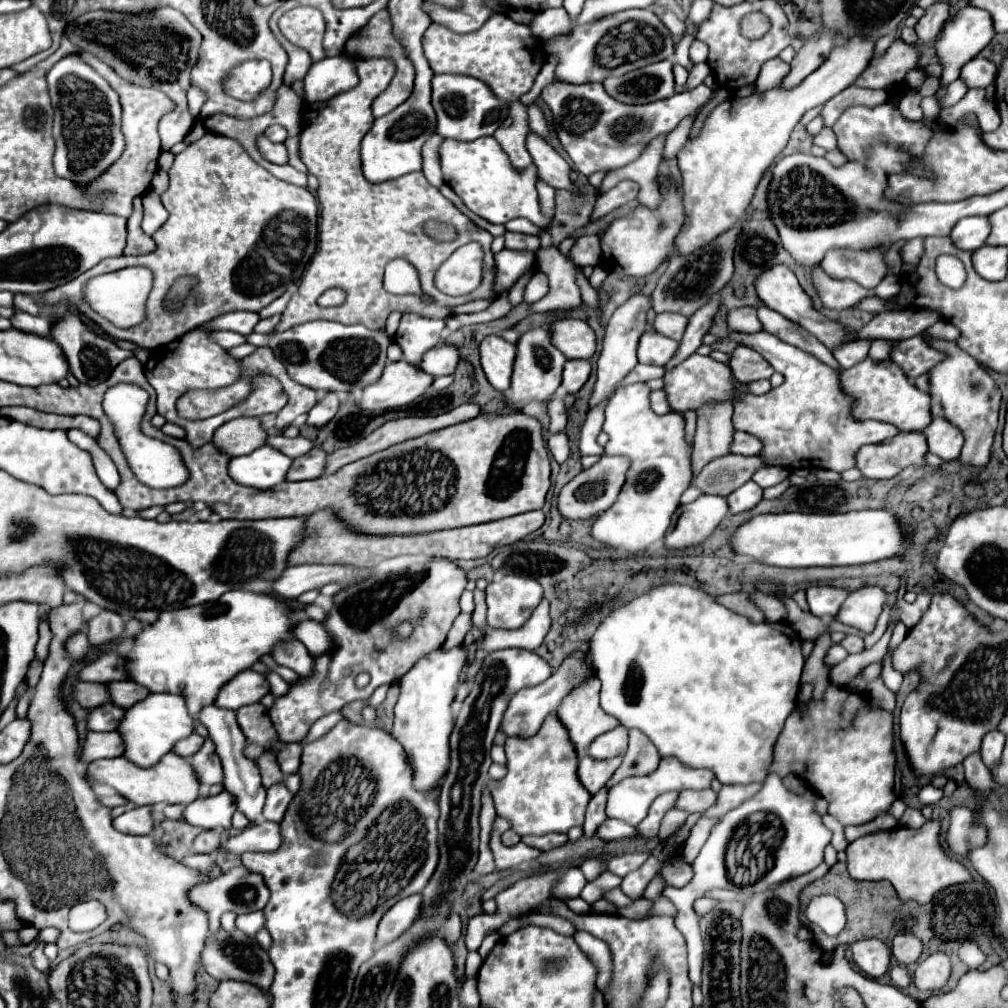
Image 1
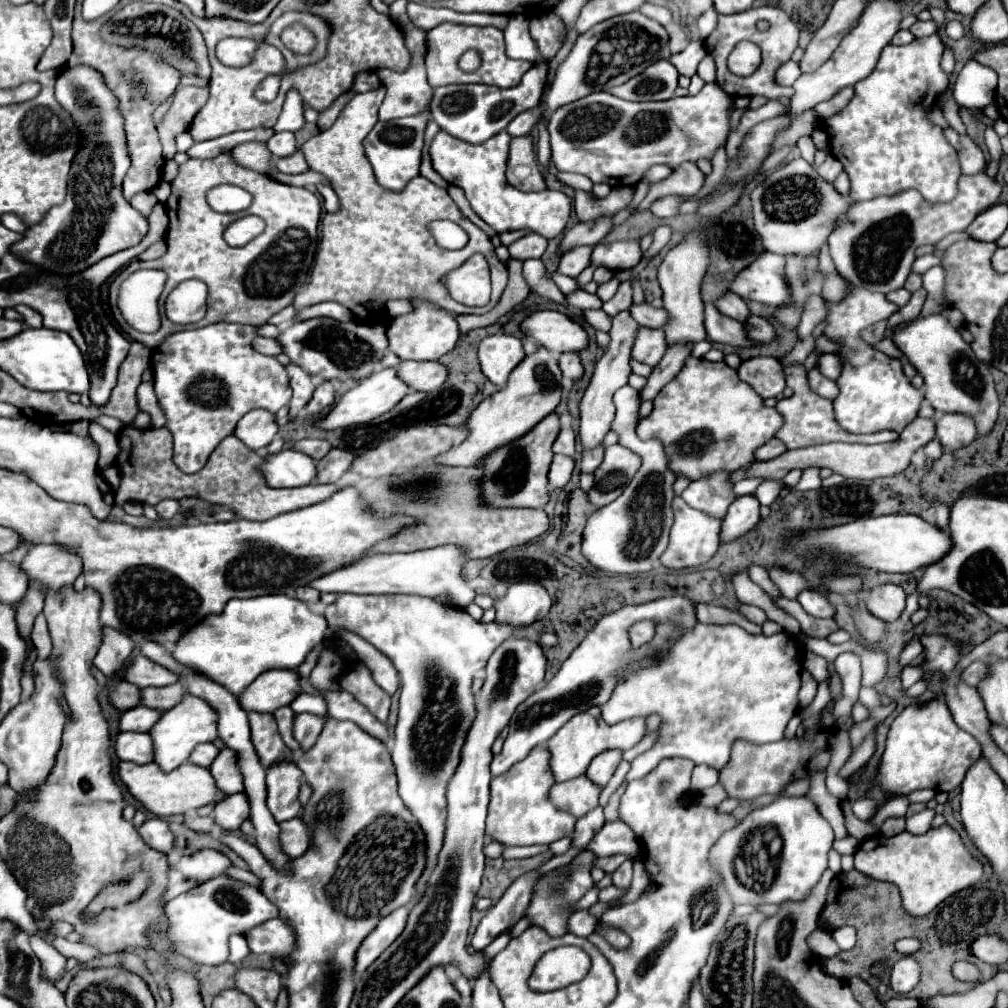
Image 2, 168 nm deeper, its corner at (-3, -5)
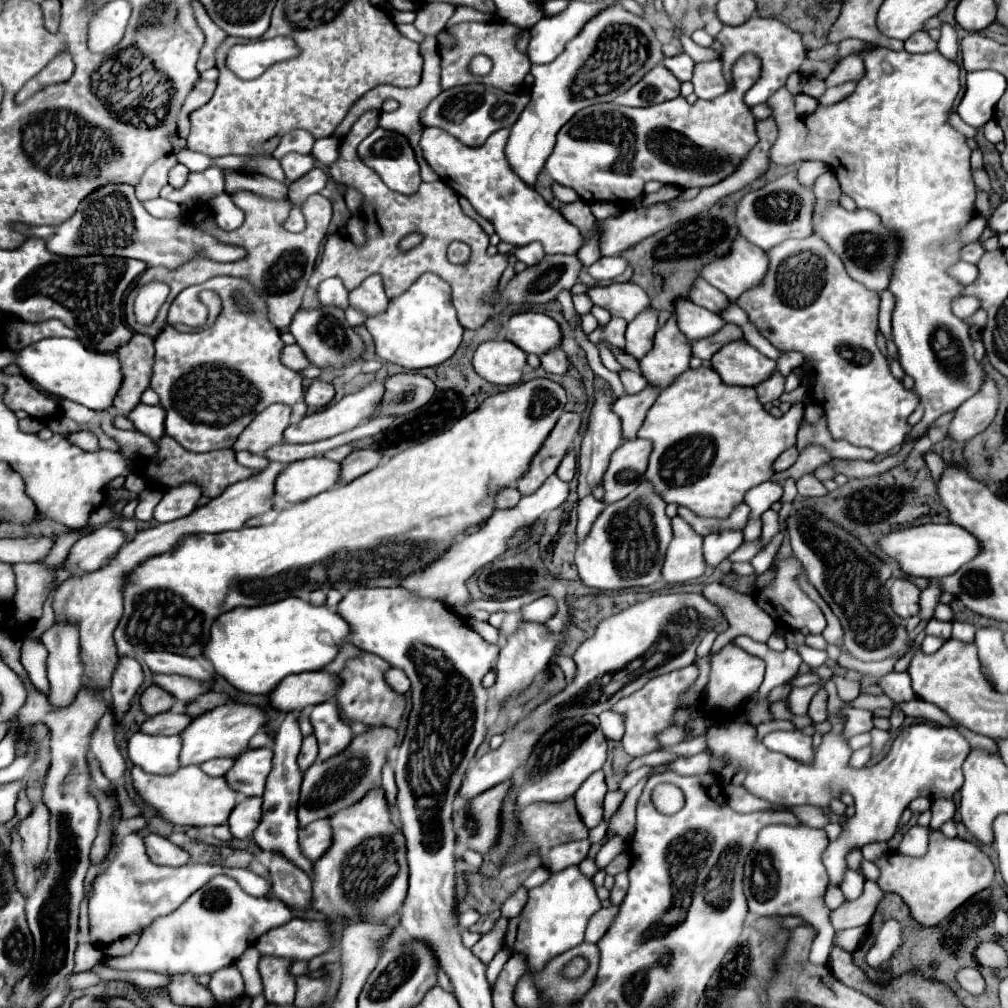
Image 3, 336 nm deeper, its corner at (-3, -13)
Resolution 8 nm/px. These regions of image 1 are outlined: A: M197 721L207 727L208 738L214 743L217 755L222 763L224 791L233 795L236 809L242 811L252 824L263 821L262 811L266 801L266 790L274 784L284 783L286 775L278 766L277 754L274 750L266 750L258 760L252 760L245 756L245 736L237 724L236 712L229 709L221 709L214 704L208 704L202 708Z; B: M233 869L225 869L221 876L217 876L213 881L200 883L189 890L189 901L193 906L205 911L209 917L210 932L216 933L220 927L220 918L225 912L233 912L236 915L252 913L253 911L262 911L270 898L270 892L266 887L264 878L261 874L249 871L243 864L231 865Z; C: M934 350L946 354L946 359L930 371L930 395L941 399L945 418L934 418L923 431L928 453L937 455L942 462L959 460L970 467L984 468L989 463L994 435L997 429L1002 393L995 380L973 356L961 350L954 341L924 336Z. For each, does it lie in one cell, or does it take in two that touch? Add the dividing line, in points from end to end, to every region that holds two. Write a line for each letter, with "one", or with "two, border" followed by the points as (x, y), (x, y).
A: two, border (257, 761), (261, 784), (265, 790)
B: one
C: two, border (944, 419), (947, 419), (955, 426), (962, 435), (963, 443), (958, 459)

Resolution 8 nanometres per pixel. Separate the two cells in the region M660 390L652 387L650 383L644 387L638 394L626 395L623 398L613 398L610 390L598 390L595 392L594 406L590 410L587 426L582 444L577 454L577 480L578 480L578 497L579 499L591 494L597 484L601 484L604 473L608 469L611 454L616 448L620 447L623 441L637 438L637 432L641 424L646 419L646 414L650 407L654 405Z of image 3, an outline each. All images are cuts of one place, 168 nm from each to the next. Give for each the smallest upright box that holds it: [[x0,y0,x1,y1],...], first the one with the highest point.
[[612,383,660,441],[577,390,623,499]]

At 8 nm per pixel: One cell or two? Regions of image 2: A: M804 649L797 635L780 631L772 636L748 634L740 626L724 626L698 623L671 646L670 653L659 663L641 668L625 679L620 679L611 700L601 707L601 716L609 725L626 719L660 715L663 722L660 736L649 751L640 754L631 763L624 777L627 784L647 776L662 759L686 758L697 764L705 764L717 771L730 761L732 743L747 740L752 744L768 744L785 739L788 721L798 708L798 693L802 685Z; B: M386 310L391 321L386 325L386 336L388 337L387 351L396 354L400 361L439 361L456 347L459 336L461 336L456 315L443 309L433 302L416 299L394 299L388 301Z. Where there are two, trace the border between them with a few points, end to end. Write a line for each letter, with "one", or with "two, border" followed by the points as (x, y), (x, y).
A: one
B: two, border (409, 301), (412, 308), (392, 318)

